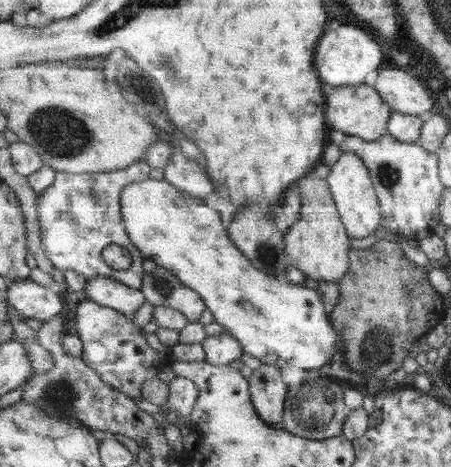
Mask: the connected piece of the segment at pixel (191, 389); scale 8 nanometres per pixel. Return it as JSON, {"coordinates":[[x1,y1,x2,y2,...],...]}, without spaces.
{"coordinates":[[175,376,169,381,169,400,161,410,174,410,179,417,190,416,199,398,199,387,189,378]]}

